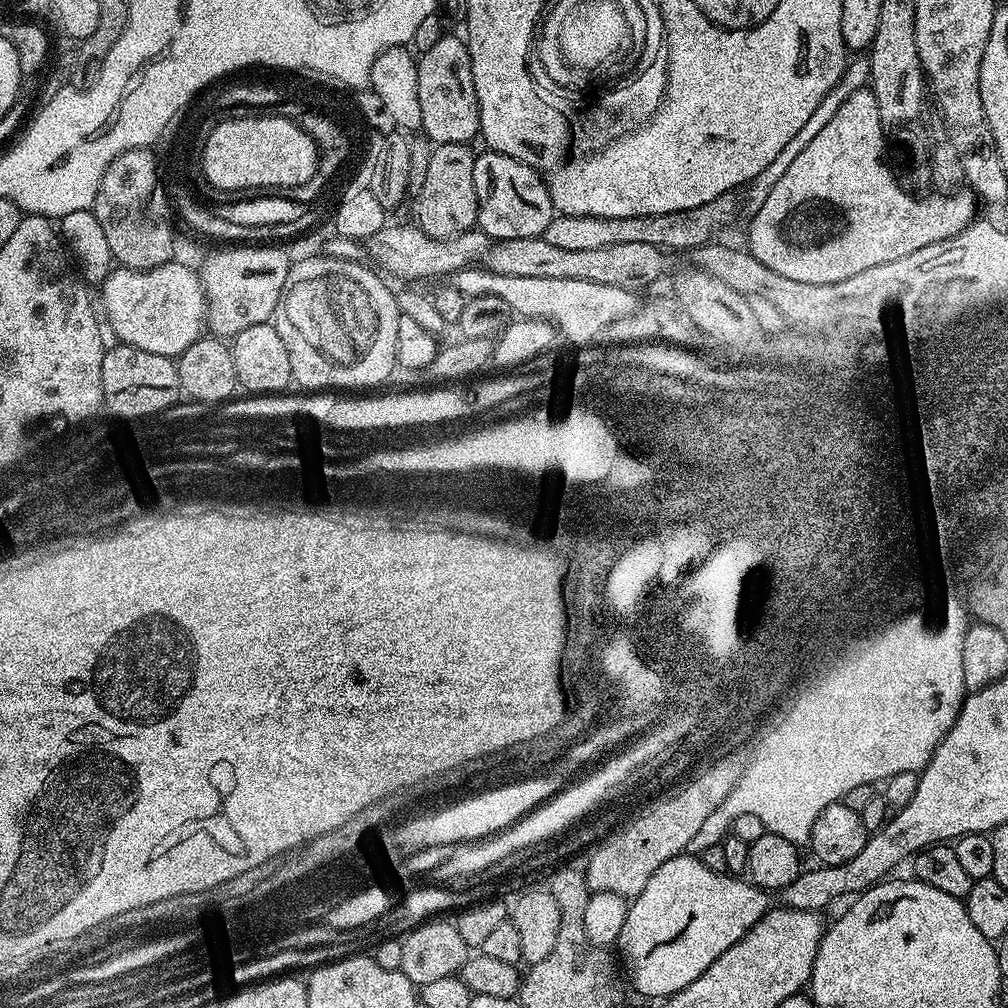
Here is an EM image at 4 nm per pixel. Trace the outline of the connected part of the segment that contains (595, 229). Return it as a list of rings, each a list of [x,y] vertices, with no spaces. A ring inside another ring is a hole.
[[[735,191],[714,198],[702,206],[690,210],[674,210],[670,214],[646,214],[634,218],[602,218],[601,216],[561,216],[553,215],[552,221],[544,231],[543,237],[552,245],[565,250],[598,250],[601,246],[619,246],[626,242],[646,242],[649,246],[671,250],[671,248],[689,248],[695,250],[711,244],[716,236],[742,208],[742,200]]]

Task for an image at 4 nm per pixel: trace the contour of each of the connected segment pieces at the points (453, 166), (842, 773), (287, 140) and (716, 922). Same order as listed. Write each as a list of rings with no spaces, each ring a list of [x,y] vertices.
[[[437,144],[430,154],[430,166],[427,167],[426,182],[420,192],[415,193],[415,223],[434,240],[450,240],[463,232],[477,227],[476,211],[478,210],[478,194],[474,190],[474,162],[476,156],[471,153],[468,144]]]
[[[949,614],[943,619],[943,623],[939,628],[933,631],[926,631],[920,624],[916,622],[905,622],[905,624],[896,624],[896,629],[889,637],[880,638],[876,642],[871,643],[871,647],[864,644],[860,650],[851,650],[848,656],[841,655],[836,665],[826,672],[828,684],[820,685],[813,683],[812,689],[797,702],[796,708],[792,708],[788,712],[788,716],[784,717],[782,724],[778,725],[768,737],[760,744],[760,749],[753,754],[752,760],[747,765],[746,771],[742,774],[742,778],[734,786],[734,790],[730,790],[730,794],[718,806],[718,810],[714,810],[714,814],[710,814],[710,818],[706,818],[706,822],[702,822],[700,827],[700,836],[712,836],[708,838],[723,838],[729,835],[732,827],[732,819],[738,814],[755,814],[755,816],[763,822],[765,829],[774,834],[778,834],[782,838],[786,838],[786,842],[797,846],[805,843],[806,837],[812,831],[812,823],[816,820],[816,815],[827,804],[834,804],[843,801],[846,790],[850,790],[853,786],[862,786],[863,784],[875,785],[876,780],[884,780],[887,776],[896,776],[899,772],[919,773],[928,765],[928,760],[934,754],[934,750],[942,742],[942,738],[952,729],[956,716],[960,712],[960,705],[964,703],[966,689],[964,687],[964,679],[962,678],[962,648],[964,646],[964,635],[970,623],[969,617],[955,616],[958,614]]]
[[[286,117],[238,118],[237,120],[221,119],[221,124],[212,128],[212,133],[204,136],[204,150],[201,154],[203,179],[209,180],[216,188],[224,192],[244,194],[247,188],[258,190],[287,190],[305,184],[316,172],[318,153],[314,138],[302,130],[295,119]]]
[[[688,855],[675,856],[670,858],[670,862],[658,866],[650,882],[646,882],[646,890],[639,892],[628,904],[618,944],[624,947],[624,960],[628,963],[632,984],[644,996],[667,998],[690,986],[694,978],[698,978],[716,959],[726,954],[734,942],[741,940],[770,907],[769,893],[765,889],[756,887],[739,875],[710,870],[703,859],[696,857],[695,860]]]

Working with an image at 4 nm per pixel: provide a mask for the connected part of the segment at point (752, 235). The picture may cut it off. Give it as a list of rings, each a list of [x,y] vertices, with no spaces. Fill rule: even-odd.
[[[857,87],[850,98],[838,106],[834,118],[830,118],[826,127],[807,144],[806,150],[790,162],[786,174],[774,182],[774,190],[766,194],[766,202],[751,213],[747,251],[758,258],[758,262],[774,270],[777,277],[785,276],[796,284],[819,286],[853,278],[862,270],[883,269],[884,264],[892,264],[903,256],[915,257],[928,250],[931,244],[939,245],[946,238],[965,231],[977,215],[975,195],[933,194],[929,200],[915,200],[904,192],[896,192],[881,200],[872,197],[872,192],[878,191],[880,184],[884,188],[892,184],[891,174],[884,169],[884,136],[886,129],[871,87]]]

